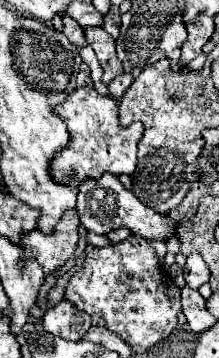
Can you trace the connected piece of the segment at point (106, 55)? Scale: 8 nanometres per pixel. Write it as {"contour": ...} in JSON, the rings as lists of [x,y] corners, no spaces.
{"contour":[[[86,27],[84,33],[88,37],[88,43],[96,51],[96,57],[98,57],[102,69],[104,69],[102,81],[108,85],[114,77],[124,73],[122,63],[120,63],[120,59],[116,55],[116,49],[114,49],[114,39],[102,27]]]}

